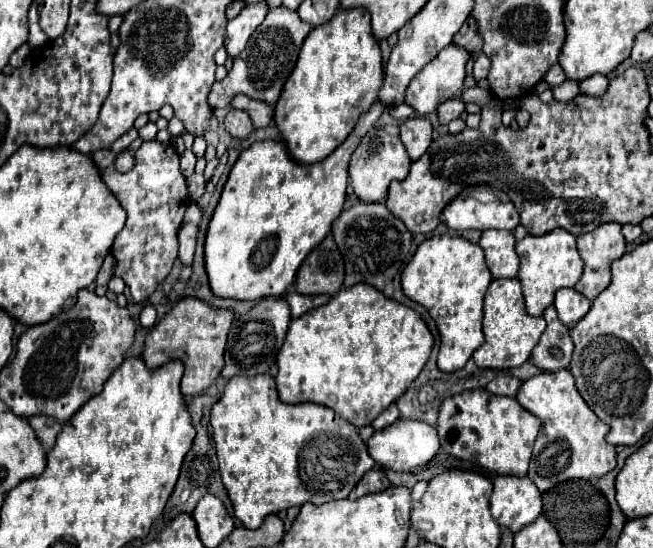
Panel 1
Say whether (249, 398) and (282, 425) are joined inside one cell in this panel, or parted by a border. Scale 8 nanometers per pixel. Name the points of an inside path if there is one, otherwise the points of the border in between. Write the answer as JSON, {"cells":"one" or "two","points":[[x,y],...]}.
{"cells":"one","points":[[278,425]]}

